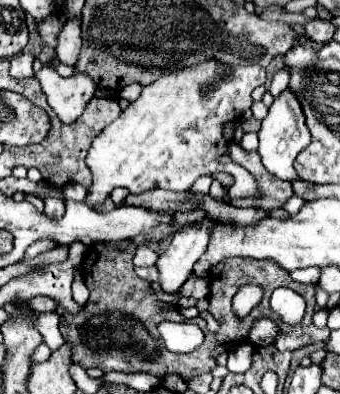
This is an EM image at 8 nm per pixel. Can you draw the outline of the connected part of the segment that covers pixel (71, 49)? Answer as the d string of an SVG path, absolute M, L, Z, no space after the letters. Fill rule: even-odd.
M69 20L59 38L57 38L57 48L55 48L59 60L71 68L75 68L81 52L81 22L79 20Z

